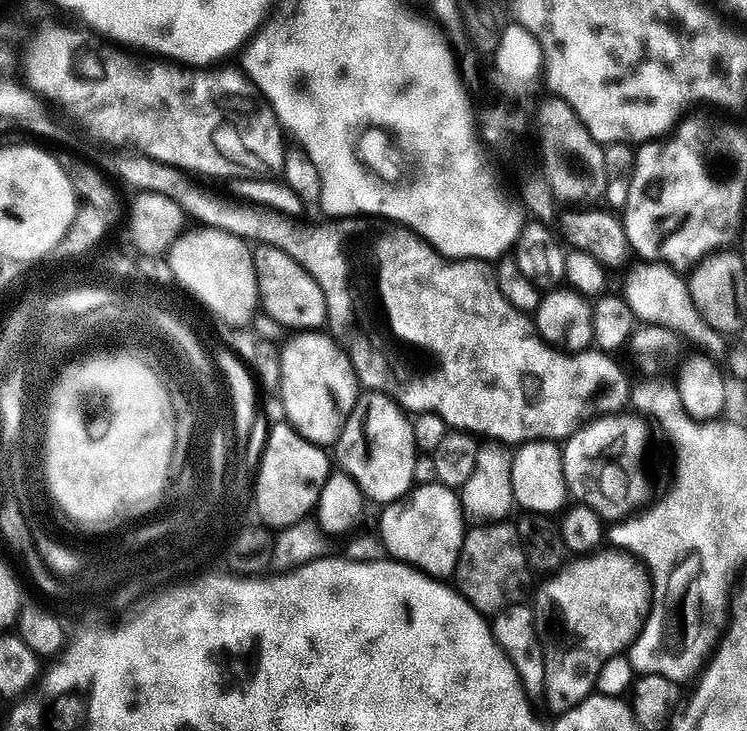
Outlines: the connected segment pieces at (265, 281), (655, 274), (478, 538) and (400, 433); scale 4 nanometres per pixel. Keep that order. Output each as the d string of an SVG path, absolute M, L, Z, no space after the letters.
M262 244L252 248L252 261L263 315L274 318L274 322L278 322L284 330L320 330L325 327L328 315L322 286L318 286L318 282L314 282L308 271L294 262L286 250Z
M636 262L636 265L622 276L622 295L637 321L645 325L662 326L675 332L687 343L692 342L699 351L715 360L727 355L728 342L725 335L710 327L690 297L688 283L685 277L672 267L657 262Z
M515 523L478 524L465 531L454 584L460 595L465 596L478 611L495 614L511 604L521 603L525 599L524 587L528 584L528 575L528 558L524 555Z
M365 391L356 401L352 413L346 418L342 434L334 445L334 460L342 471L358 482L369 501L377 500L380 506L390 504L394 500L403 500L414 484L414 462L418 449L414 442L414 430L409 413L403 410L391 395L383 392Z

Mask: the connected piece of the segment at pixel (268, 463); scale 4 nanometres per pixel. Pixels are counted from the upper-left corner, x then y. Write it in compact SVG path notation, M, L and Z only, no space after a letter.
M287 422L269 427L264 452L254 472L254 512L261 525L279 530L305 519L315 509L330 471L330 456L324 452L327 451L321 445L302 438Z

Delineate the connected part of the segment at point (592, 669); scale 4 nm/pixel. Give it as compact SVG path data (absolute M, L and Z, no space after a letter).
M597 550L591 554L581 555L579 558L572 558L563 566L556 569L540 584L540 589L536 592L536 604L534 603L534 611L536 613L536 632L540 636L540 644L544 647L544 665L546 666L546 678L544 679L544 695L543 703L548 703L548 708L552 714L559 714L570 710L574 706L578 706L578 702L582 702L588 696L593 695L596 679L598 678L598 670L602 670L602 666L606 666L606 662L610 662L610 658L627 653L632 647L637 636L640 635L644 620L648 616L648 609L652 606L652 582L648 575L648 569L640 563L634 556L629 556L623 550Z

